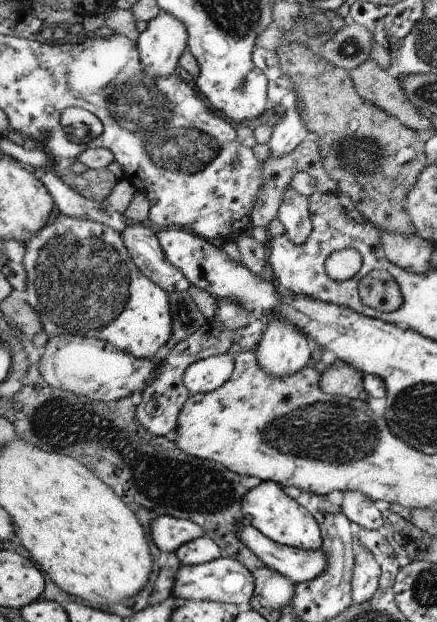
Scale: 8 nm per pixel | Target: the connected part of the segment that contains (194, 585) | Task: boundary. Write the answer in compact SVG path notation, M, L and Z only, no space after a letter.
M221 557L202 565L182 565L178 570L173 596L190 601L217 601L235 605L248 604L253 599L253 574L244 564L231 557Z

